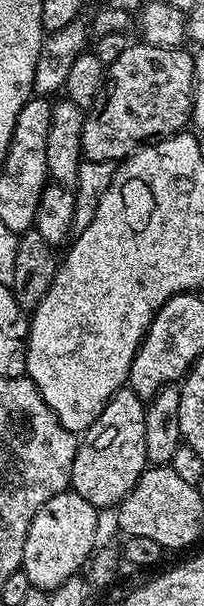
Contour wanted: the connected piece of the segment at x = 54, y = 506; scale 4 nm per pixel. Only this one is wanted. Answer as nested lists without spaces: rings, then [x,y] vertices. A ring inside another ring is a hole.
[[[72,490],[56,494],[56,498],[48,498],[48,502],[36,510],[36,518],[32,518],[32,526],[28,526],[28,538],[24,538],[21,567],[21,571],[28,574],[31,588],[59,588],[68,582],[68,578],[79,575],[87,567],[96,552],[98,516],[99,509]]]

